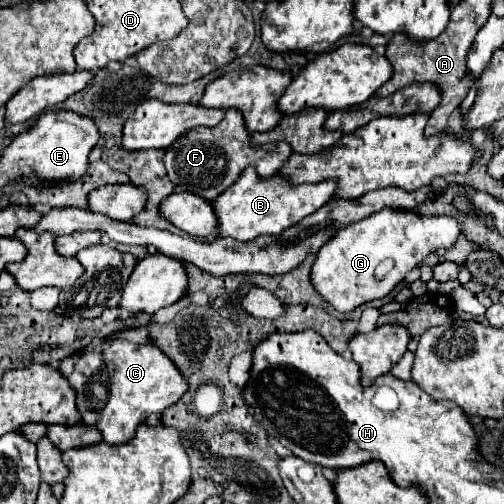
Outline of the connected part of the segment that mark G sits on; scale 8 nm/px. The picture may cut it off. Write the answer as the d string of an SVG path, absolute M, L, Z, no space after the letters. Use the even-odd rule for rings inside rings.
M384 208L368 218L338 230L324 242L316 254L310 270L314 290L330 302L338 312L352 312L354 308L388 296L398 286L406 272L416 268L430 252L450 248L460 236L454 218L448 216L418 216L408 210Z

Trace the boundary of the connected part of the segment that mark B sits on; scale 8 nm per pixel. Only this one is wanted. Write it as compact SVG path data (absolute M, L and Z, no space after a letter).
M244 170L238 180L212 200L222 238L230 236L240 242L256 240L258 236L280 236L286 228L296 226L302 218L322 208L332 200L332 182L320 186L288 186L284 178L256 178L256 170Z

